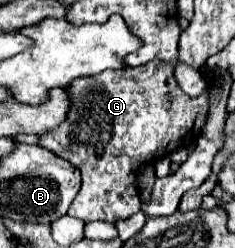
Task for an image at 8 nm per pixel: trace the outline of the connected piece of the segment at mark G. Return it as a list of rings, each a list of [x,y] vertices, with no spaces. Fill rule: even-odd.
[[[150,61],[140,67],[126,67],[124,71],[102,71],[98,75],[86,79],[74,79],[66,91],[70,93],[70,111],[62,125],[58,125],[50,133],[78,133],[78,169],[82,173],[82,191],[78,199],[70,205],[70,215],[82,219],[84,223],[90,221],[118,221],[130,217],[140,211],[140,193],[136,189],[136,177],[140,167],[156,161],[156,155],[172,153],[180,147],[192,145],[208,115],[208,93],[214,87],[214,81],[208,81],[206,91],[198,97],[188,97],[174,79],[174,63]]]

